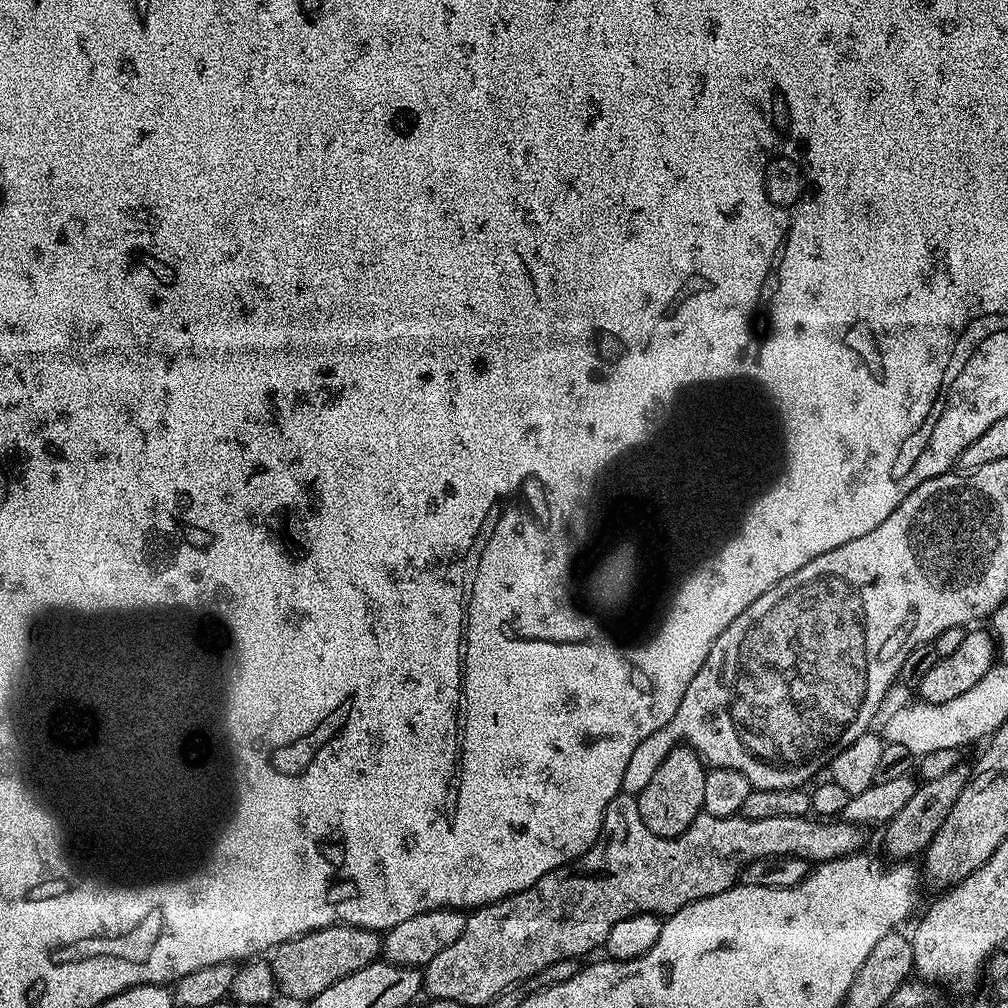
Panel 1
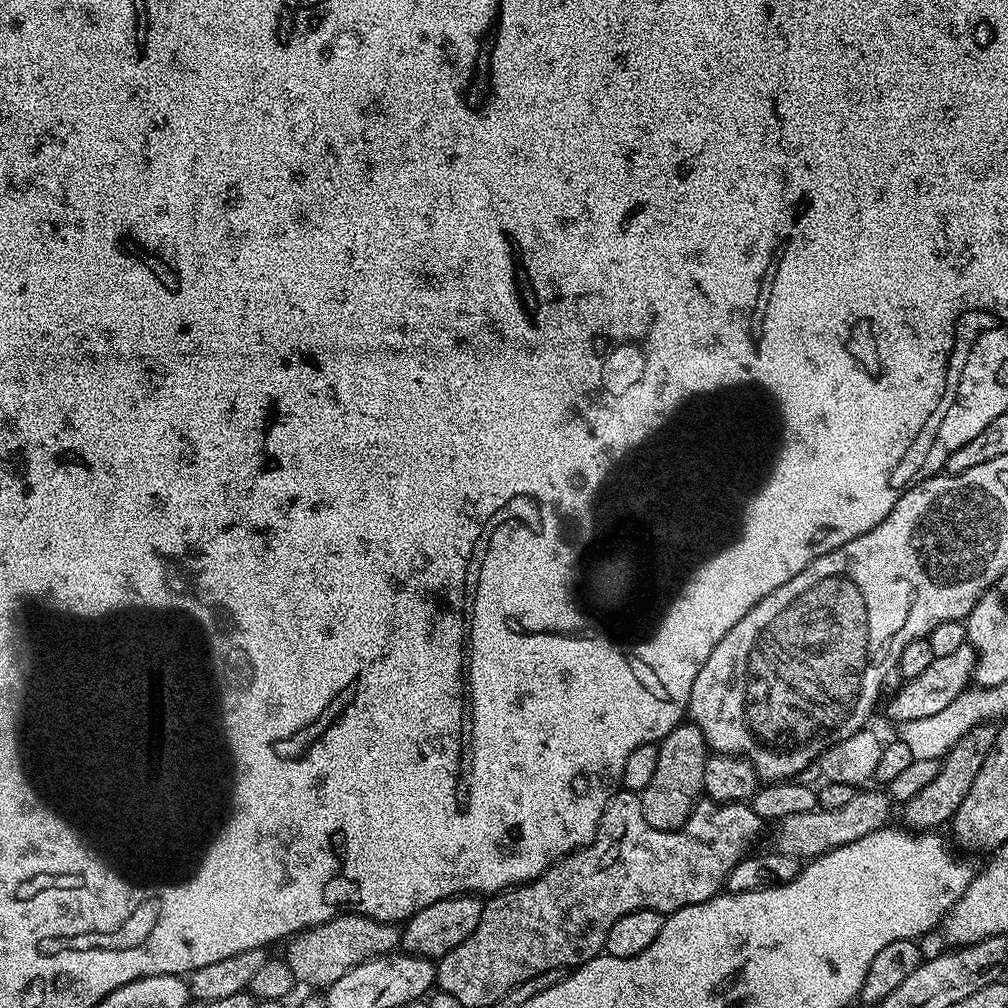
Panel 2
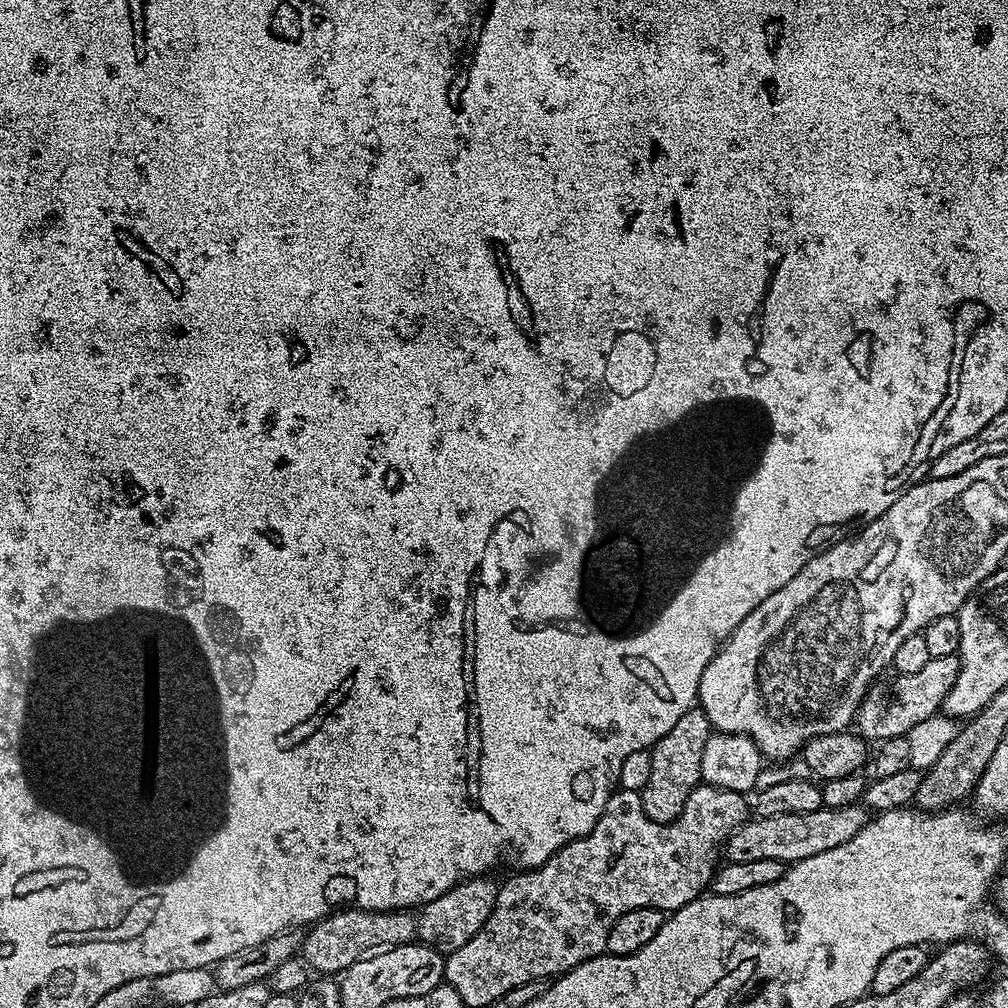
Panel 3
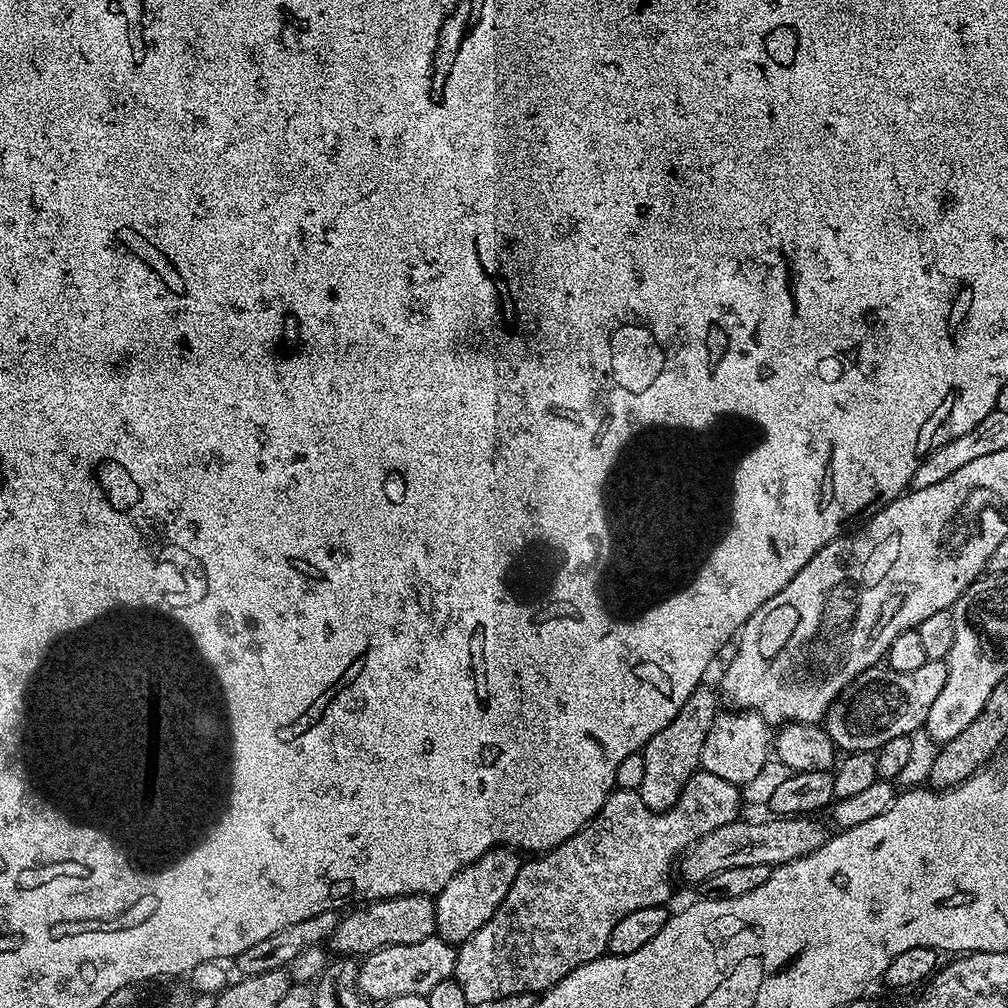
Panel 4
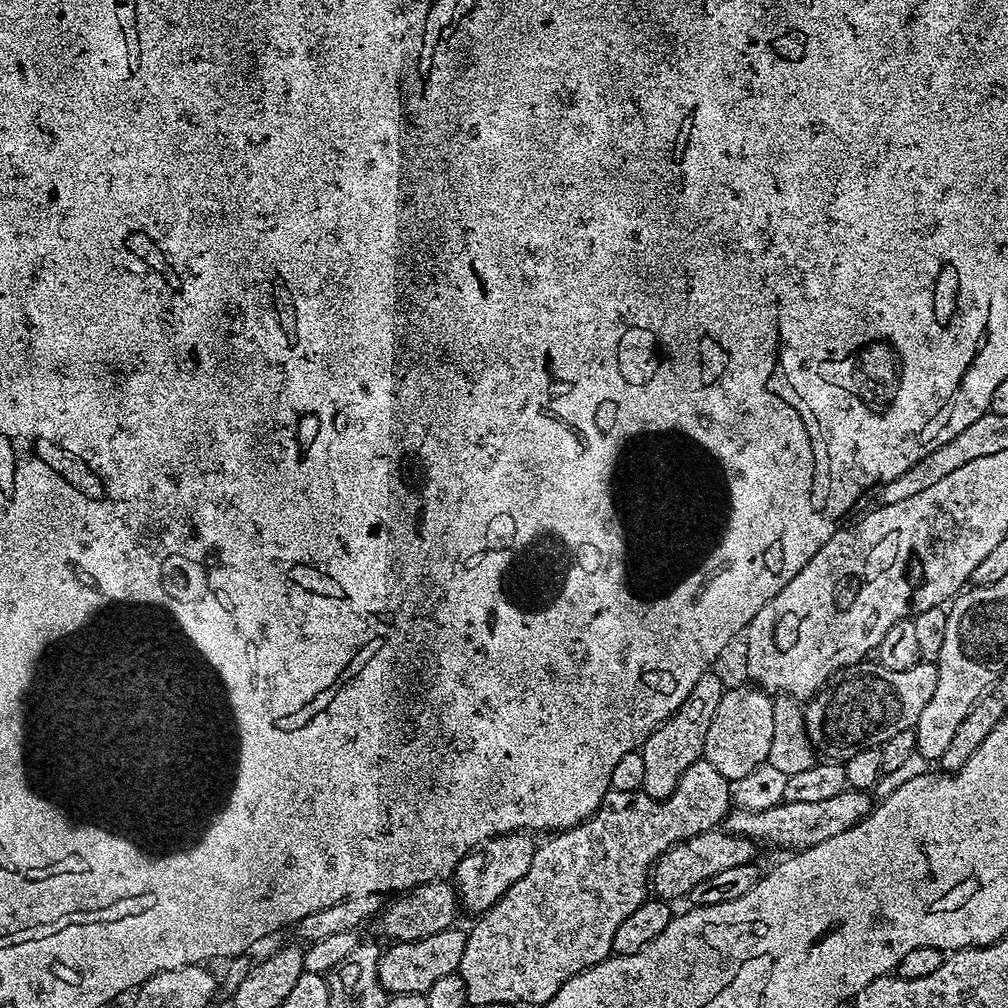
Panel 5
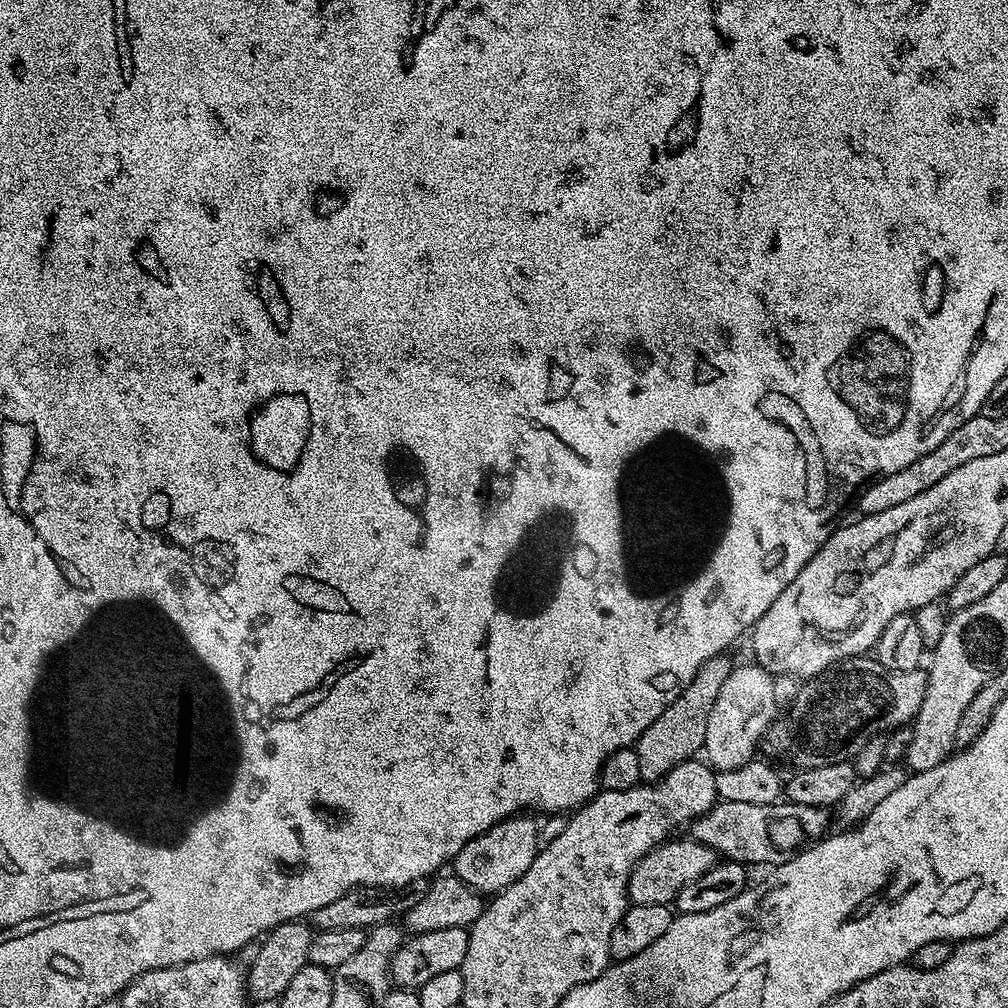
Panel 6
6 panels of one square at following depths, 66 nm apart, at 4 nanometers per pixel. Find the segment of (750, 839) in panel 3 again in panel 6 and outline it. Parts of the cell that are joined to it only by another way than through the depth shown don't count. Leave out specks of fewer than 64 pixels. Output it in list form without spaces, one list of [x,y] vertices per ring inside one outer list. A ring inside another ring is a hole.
[[[669,838],[664,843],[659,844],[654,850],[650,850],[643,858],[632,868],[632,873],[628,879],[628,898],[632,904],[645,904],[654,906],[655,904],[671,905],[676,899],[676,895],[694,878],[702,878],[702,874],[709,872],[713,866],[718,863],[718,854],[710,846],[691,838],[685,840],[676,840],[680,838]]]

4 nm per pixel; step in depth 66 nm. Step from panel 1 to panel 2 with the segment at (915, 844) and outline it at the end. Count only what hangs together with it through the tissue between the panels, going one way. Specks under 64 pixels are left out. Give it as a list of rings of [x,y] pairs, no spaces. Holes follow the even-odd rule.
[[[989,722],[978,725],[977,728],[970,730],[962,738],[958,738],[956,745],[940,760],[940,769],[938,775],[934,777],[934,782],[930,782],[923,790],[918,790],[918,794],[914,794],[914,798],[910,798],[903,805],[905,820],[903,823],[909,829],[936,830],[941,827],[939,824],[947,825],[951,821],[952,816],[958,810],[958,806],[962,806],[962,798],[966,798],[970,786],[974,786],[974,778],[978,778],[978,770],[982,770],[982,762],[986,762],[986,758],[994,746],[997,731],[997,725]]]

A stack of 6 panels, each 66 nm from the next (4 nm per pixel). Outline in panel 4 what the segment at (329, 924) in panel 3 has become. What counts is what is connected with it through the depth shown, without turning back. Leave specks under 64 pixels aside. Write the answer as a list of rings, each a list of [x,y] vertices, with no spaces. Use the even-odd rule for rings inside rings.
[[[396,896],[393,900],[373,900],[347,916],[341,915],[330,939],[331,951],[344,958],[363,958],[390,946],[413,944],[430,938],[436,930],[436,901],[431,896]]]

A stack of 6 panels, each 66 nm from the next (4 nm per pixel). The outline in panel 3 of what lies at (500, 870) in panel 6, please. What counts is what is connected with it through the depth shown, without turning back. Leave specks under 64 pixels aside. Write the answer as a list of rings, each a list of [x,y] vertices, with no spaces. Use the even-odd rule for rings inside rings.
[[[491,875],[475,876],[469,880],[463,880],[456,884],[442,898],[434,898],[434,902],[423,905],[416,916],[416,934],[423,943],[429,944],[431,948],[437,948],[439,952],[449,953],[466,946],[478,930],[490,918],[494,910],[496,895],[500,889],[497,881],[492,881]]]

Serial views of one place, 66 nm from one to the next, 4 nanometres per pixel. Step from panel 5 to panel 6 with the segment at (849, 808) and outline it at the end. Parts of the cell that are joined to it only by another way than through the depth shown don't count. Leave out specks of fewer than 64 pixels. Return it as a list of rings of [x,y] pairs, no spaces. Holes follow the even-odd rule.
[[[720,800],[706,814],[690,825],[691,839],[713,848],[724,860],[737,860],[745,866],[752,864],[785,864],[799,852],[829,835],[829,809],[802,806],[791,802],[770,805]]]

